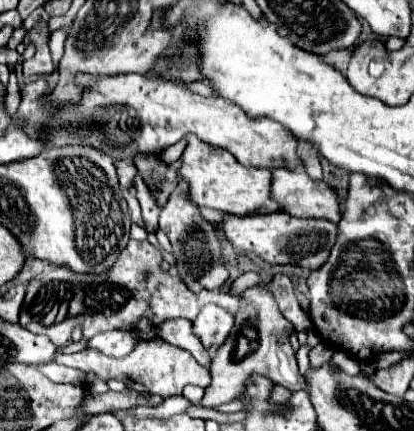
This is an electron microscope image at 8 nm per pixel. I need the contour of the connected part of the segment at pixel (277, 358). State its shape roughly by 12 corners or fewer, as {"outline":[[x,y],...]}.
{"outline":[[243,294],[201,406],[239,400],[253,374],[308,389],[273,298]]}

